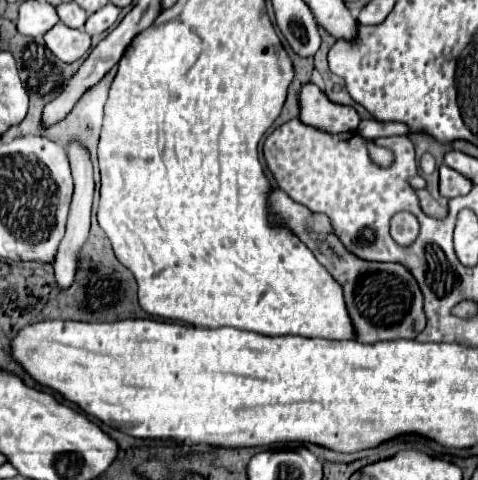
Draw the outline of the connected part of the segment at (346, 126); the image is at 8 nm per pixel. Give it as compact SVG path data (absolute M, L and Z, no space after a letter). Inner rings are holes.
M314 83L304 85L300 91L300 119L306 125L332 133L356 131L361 122L354 107L330 101L328 95Z

